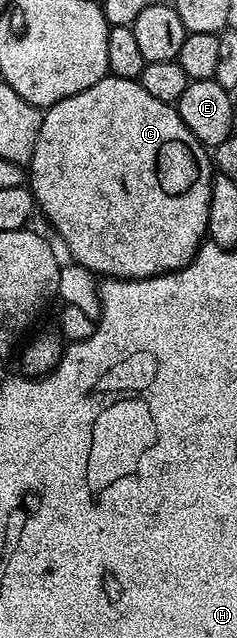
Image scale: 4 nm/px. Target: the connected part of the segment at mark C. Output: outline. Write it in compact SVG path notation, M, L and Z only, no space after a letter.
M109 74L100 79L90 89L82 89L82 93L74 93L43 112L42 129L38 133L38 145L34 149L34 157L30 164L30 190L35 206L44 210L52 227L64 238L68 251L75 262L80 263L87 271L100 277L113 279L148 279L152 275L175 273L186 266L205 242L208 234L208 214L210 213L210 197L212 196L212 180L214 164L209 148L186 129L182 117L171 103L158 101L158 97L150 97L146 89L142 89L139 81L119 79Z

